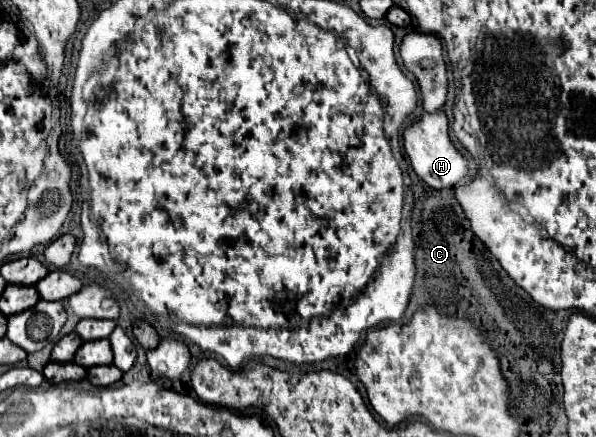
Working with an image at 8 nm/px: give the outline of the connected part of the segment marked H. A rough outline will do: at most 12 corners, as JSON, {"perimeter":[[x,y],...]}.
{"perimeter":[[443,111],[403,133],[415,173],[433,189],[469,175]]}

